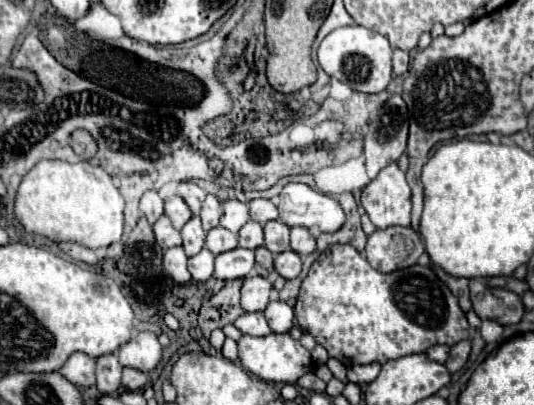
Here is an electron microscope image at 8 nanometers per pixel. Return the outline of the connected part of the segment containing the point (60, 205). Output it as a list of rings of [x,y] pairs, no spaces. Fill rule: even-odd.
[[[46,159],[34,165],[30,173],[24,175],[18,193],[16,193],[16,219],[24,225],[28,233],[44,235],[50,241],[74,241],[86,245],[90,249],[108,247],[114,241],[120,241],[124,229],[124,197],[120,195],[118,187],[112,183],[112,177],[98,165],[88,161],[80,163],[66,163],[60,159]]]

